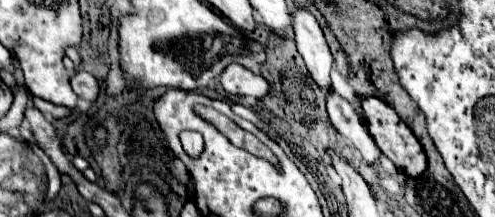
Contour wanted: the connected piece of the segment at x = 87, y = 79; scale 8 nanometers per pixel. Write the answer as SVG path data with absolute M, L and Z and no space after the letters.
M75 72L73 76L71 76L71 84L73 84L73 90L77 92L77 96L79 98L83 98L83 100L97 100L97 96L99 96L99 82L97 82L97 78L93 76L93 74L89 74L89 72Z

